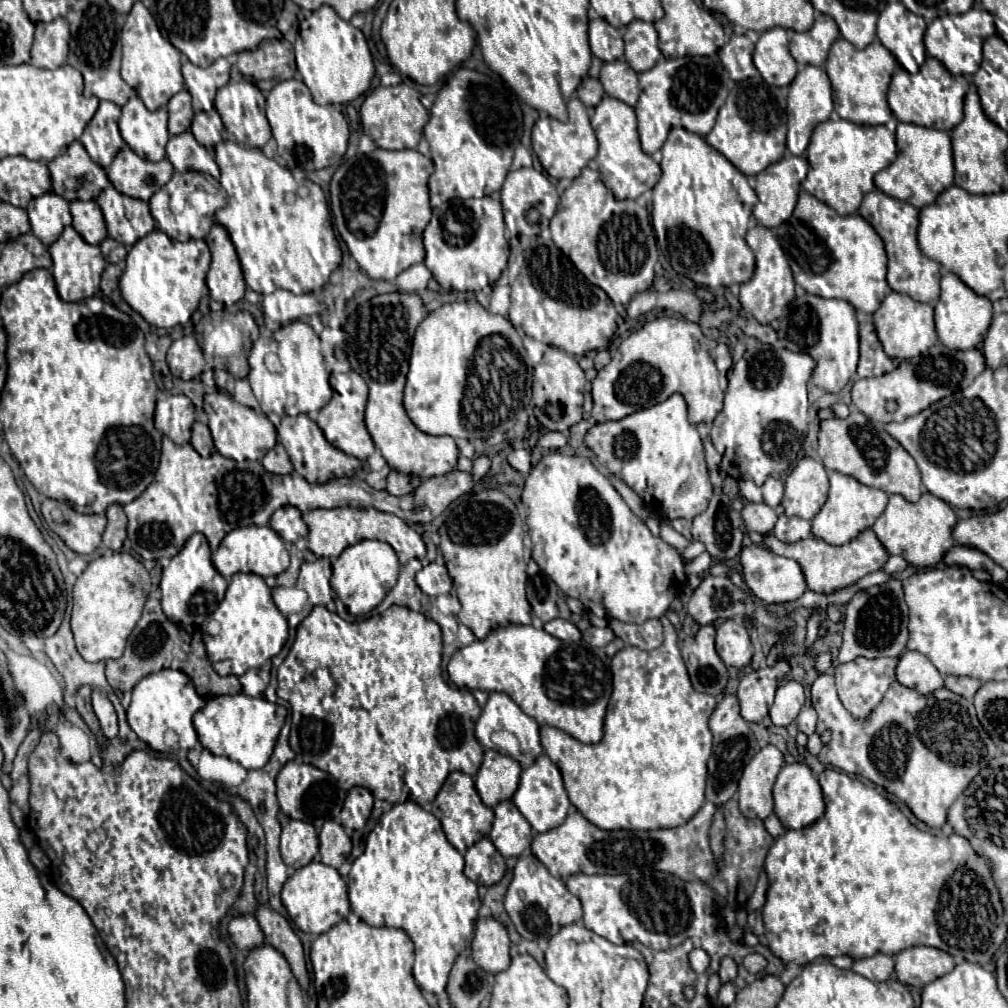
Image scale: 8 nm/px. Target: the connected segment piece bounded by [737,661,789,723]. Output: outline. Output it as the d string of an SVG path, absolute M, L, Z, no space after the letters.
M777 661L775 667L751 671L741 677L737 697L741 701L741 715L749 723L761 723L773 705L779 681L787 677L789 663Z

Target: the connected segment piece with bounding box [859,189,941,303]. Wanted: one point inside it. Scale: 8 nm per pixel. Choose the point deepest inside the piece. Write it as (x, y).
(896, 222)

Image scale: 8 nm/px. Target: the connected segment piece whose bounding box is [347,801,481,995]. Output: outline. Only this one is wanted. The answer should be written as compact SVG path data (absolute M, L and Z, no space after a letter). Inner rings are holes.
M415 801L383 813L369 833L367 847L349 873L351 911L371 927L405 929L415 943L413 977L429 993L441 995L457 955L465 949L481 905L477 883L463 873L463 855L447 841L433 813Z

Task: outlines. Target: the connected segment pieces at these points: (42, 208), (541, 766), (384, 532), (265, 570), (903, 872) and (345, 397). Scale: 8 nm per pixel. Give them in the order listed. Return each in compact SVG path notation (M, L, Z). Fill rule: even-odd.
M45 193L33 199L27 207L27 213L33 235L47 247L57 241L65 227L71 225L69 203L55 193Z
M539 755L535 759L535 763L521 773L519 789L513 795L513 803L537 833L545 833L549 829L555 829L557 825L561 825L565 821L571 803L569 803L559 767L547 755Z
M343 507L343 509L313 509L303 515L307 527L309 527L309 549L317 557L339 557L341 551L349 545L355 545L363 539L377 539L389 543L397 555L405 555L407 559L423 559L427 555L425 543L421 535L411 529L405 521L401 521L393 513L383 513L373 507L369 509L353 509L353 507Z
M249 525L249 527L239 527L233 529L219 545L219 549L213 553L213 565L217 567L217 571L229 581L231 575L235 573L255 573L261 577L273 575L277 577L279 573L283 573L289 567L289 553L285 549L283 539L271 529L271 527L257 527L257 525Z
M825 769L819 775L819 785L823 789L823 797L825 797L825 805L827 805L825 815L805 829L787 831L785 835L777 837L767 853L767 859L765 859L765 871L769 877L769 891L767 891L767 903L763 907L763 923L765 923L765 941L767 941L769 949L781 961L785 961L785 963L793 961L799 967L815 961L817 957L849 955L853 959L863 959L863 957L873 957L875 953L897 955L899 951L915 947L915 945L927 945L927 947L941 949L941 951L949 953L955 959L955 963L969 961L969 963L977 963L977 965L987 965L1007 937L1007 923L1003 921L1005 909L1003 909L1001 897L997 893L997 885L991 877L989 861L985 861L985 857L981 857L977 853L973 855L973 847L961 835L953 833L949 837L943 837L943 835L939 837L939 835L919 831L901 813L901 809L895 803L891 803L883 795L879 795L873 786L863 785L859 779L853 779L843 771Z
M355 371L335 373L335 375L331 375L329 381L333 387L333 399L319 411L317 425L321 427L325 439L331 445L345 451L347 455L353 455L353 457L365 461L375 451L375 443L373 443L373 439L365 427L365 417L363 417L365 403L367 403L367 383Z

